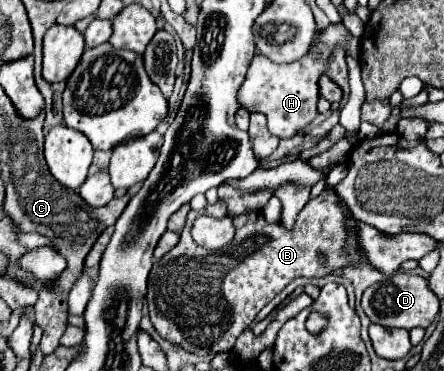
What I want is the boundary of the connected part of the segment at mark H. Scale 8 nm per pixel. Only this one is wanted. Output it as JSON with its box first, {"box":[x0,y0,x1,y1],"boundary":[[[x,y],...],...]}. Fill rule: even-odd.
{"box":[238,24,360,138],"boundary":[[[342,24],[328,26],[328,30],[320,36],[320,42],[314,44],[310,54],[296,62],[276,64],[276,62],[268,60],[266,56],[256,54],[248,68],[248,76],[238,92],[238,102],[248,112],[264,112],[268,118],[268,130],[272,134],[276,134],[278,138],[294,136],[298,130],[306,128],[318,116],[318,112],[316,112],[318,78],[324,74],[326,58],[334,46],[348,48],[354,58],[360,56],[360,40],[354,38]],[[316,50],[318,50],[318,54],[316,54]]]}

